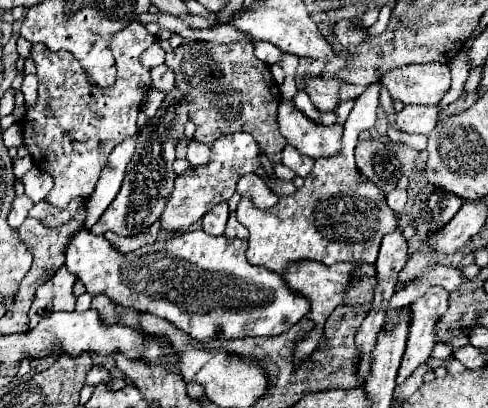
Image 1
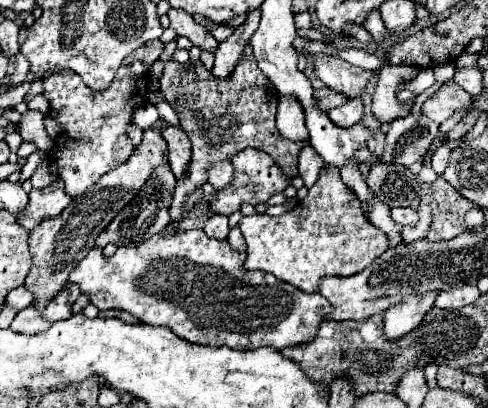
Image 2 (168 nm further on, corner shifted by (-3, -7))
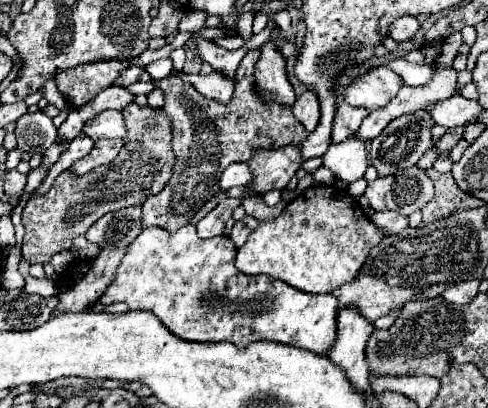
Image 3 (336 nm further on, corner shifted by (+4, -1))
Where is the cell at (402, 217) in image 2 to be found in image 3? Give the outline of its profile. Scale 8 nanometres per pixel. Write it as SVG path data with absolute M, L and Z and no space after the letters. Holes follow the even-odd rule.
M381 211L381 213L375 213L373 223L377 229L385 231L387 235L395 235L395 233L403 231L405 227L409 227L409 217L397 213L397 211Z

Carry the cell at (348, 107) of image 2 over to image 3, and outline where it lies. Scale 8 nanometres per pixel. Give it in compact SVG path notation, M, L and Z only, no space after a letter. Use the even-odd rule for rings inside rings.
M339 103L335 111L335 119L333 119L331 139L345 141L345 137L351 137L359 129L365 113L369 113L365 107L353 107L349 103Z

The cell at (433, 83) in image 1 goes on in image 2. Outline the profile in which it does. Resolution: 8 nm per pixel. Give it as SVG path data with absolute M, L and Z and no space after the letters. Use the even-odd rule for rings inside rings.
M448 81L448 83L442 83L438 91L424 101L422 113L440 125L448 117L452 117L456 111L466 107L472 109L472 97L464 89L456 87L456 83Z

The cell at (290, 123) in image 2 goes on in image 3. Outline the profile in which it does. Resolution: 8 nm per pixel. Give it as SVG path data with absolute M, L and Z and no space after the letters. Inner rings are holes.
M269 45L261 47L261 59L257 61L255 81L261 89L271 93L279 105L289 109L293 107L295 91L285 73L285 59L281 57L281 53L273 53Z

